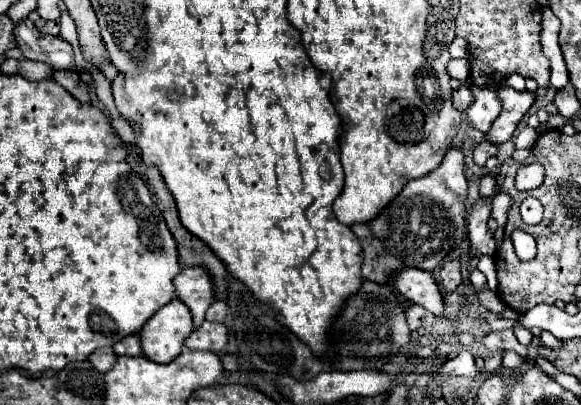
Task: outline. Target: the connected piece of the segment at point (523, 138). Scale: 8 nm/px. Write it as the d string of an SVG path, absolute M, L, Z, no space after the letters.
M524 126L518 132L518 136L514 138L514 146L516 148L532 148L532 144L536 142L536 138L538 138L538 132L534 128L530 128L530 126Z

